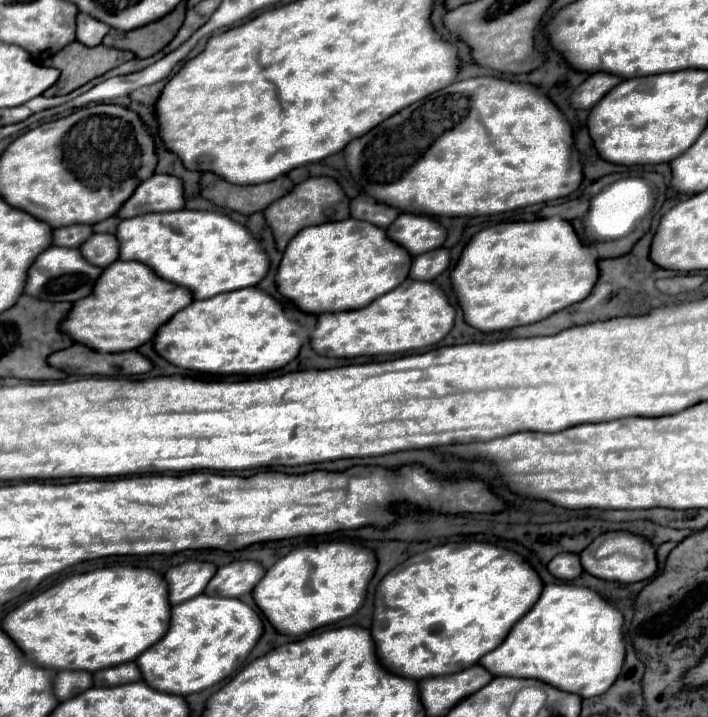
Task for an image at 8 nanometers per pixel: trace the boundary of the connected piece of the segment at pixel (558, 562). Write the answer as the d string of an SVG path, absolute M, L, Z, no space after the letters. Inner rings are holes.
M558 554L548 564L548 572L558 580L576 580L582 574L582 566L576 554Z

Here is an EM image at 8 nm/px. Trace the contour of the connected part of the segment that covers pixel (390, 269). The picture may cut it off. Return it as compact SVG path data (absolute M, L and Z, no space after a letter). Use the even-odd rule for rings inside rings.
M348 218L300 230L282 254L276 272L276 288L306 314L318 316L322 312L356 310L400 286L406 280L410 262L410 254L398 250L394 242L386 242L382 230L370 226L370 222Z

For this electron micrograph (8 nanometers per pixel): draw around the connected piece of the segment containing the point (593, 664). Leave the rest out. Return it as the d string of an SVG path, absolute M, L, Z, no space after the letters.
M554 582L544 586L538 602L514 624L502 646L486 654L480 664L492 676L534 678L558 690L592 698L604 694L622 670L626 654L622 624L618 608L594 590Z

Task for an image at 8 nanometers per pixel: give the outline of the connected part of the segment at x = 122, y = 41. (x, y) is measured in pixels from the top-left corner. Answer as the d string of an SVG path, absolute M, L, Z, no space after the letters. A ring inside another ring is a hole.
M180 2L170 14L166 14L164 18L150 22L142 28L136 28L130 32L112 28L106 34L106 38L102 40L102 44L114 46L120 50L130 50L138 58L148 58L148 56L160 52L176 36L176 32L180 30L180 26L184 22L184 14L186 14L186 2Z

